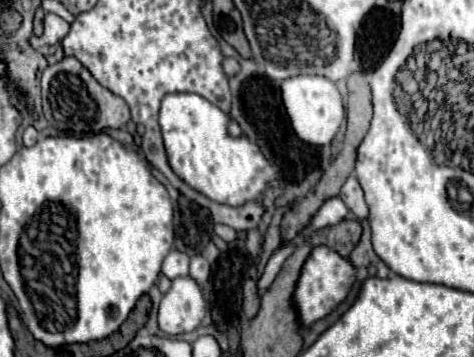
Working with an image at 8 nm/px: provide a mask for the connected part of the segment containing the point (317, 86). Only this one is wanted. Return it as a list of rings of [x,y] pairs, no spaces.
[[[297,75],[281,81],[281,99],[287,111],[287,117],[291,119],[291,129],[295,135],[309,143],[309,145],[329,145],[341,125],[341,119],[345,115],[341,95],[333,81],[327,77],[317,75]]]

